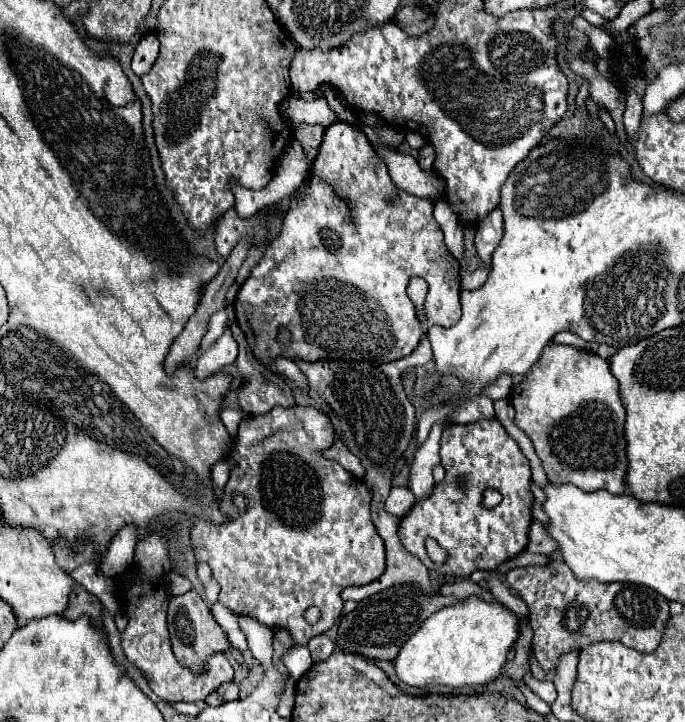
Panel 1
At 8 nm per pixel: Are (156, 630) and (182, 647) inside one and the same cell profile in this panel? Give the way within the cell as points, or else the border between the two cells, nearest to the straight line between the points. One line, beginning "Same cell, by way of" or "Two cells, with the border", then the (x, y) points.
Two cells, with the border (168, 605), (166, 616), (173, 653), (175, 654), (175, 657), (181, 662), (181, 665), (187, 666), (190, 670), (193, 670), (195, 672)

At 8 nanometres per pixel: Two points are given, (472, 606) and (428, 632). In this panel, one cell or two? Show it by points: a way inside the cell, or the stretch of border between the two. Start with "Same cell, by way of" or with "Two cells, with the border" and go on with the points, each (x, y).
Same cell, by way of (443, 617)

